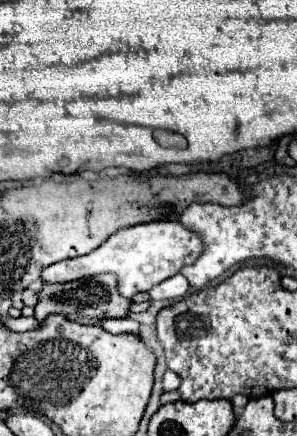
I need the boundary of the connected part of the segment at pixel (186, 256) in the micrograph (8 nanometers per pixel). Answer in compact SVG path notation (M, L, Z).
M150 221L142 225L134 225L128 229L120 229L108 241L104 241L98 249L84 257L74 257L66 261L58 261L42 271L44 283L68 283L84 277L92 277L98 273L118 273L118 291L124 297L132 297L140 291L150 291L160 281L176 275L184 265L194 263L204 249L204 243L198 233L184 227L180 221Z

